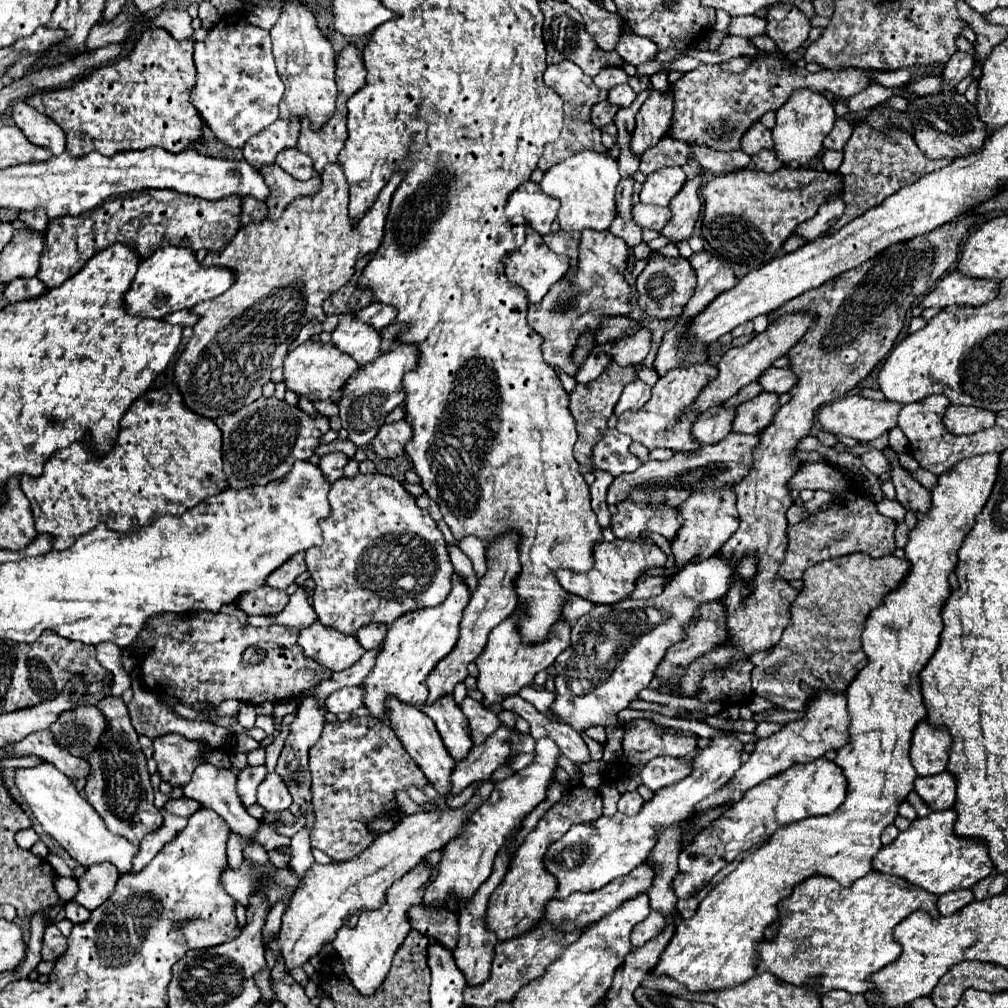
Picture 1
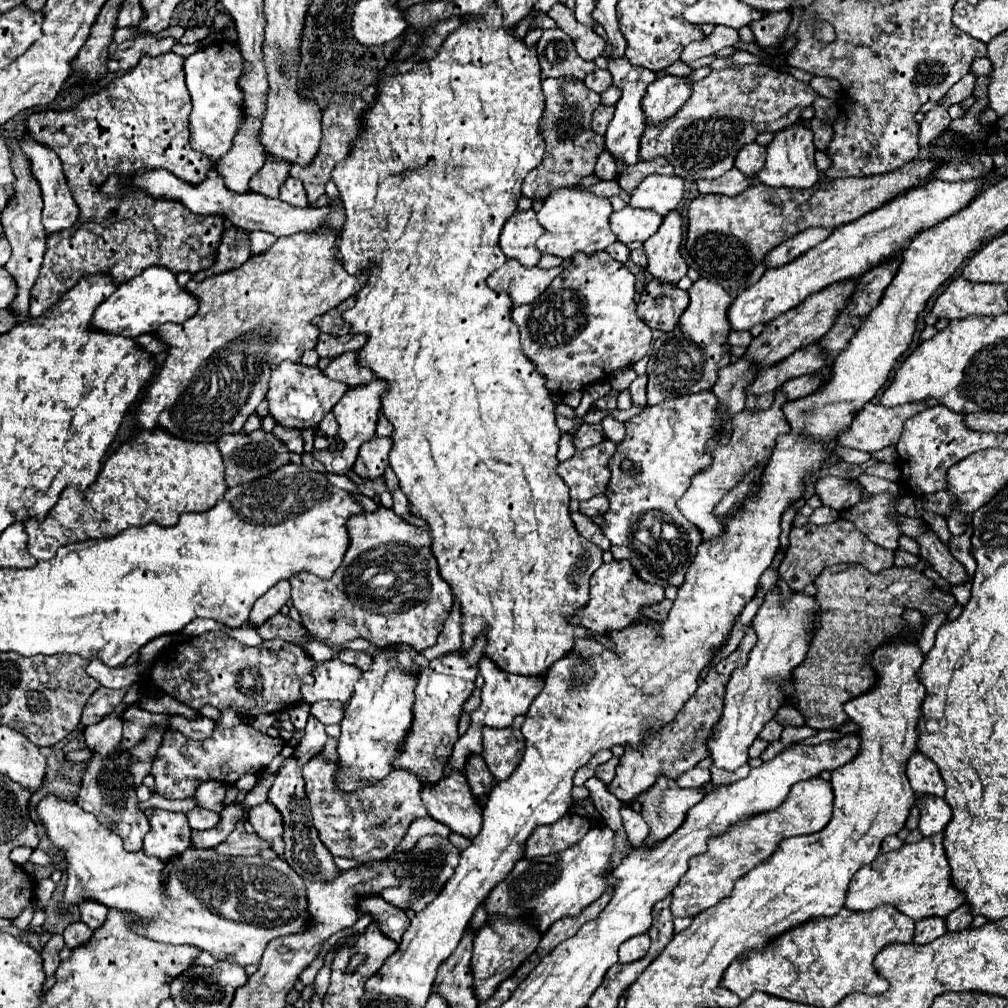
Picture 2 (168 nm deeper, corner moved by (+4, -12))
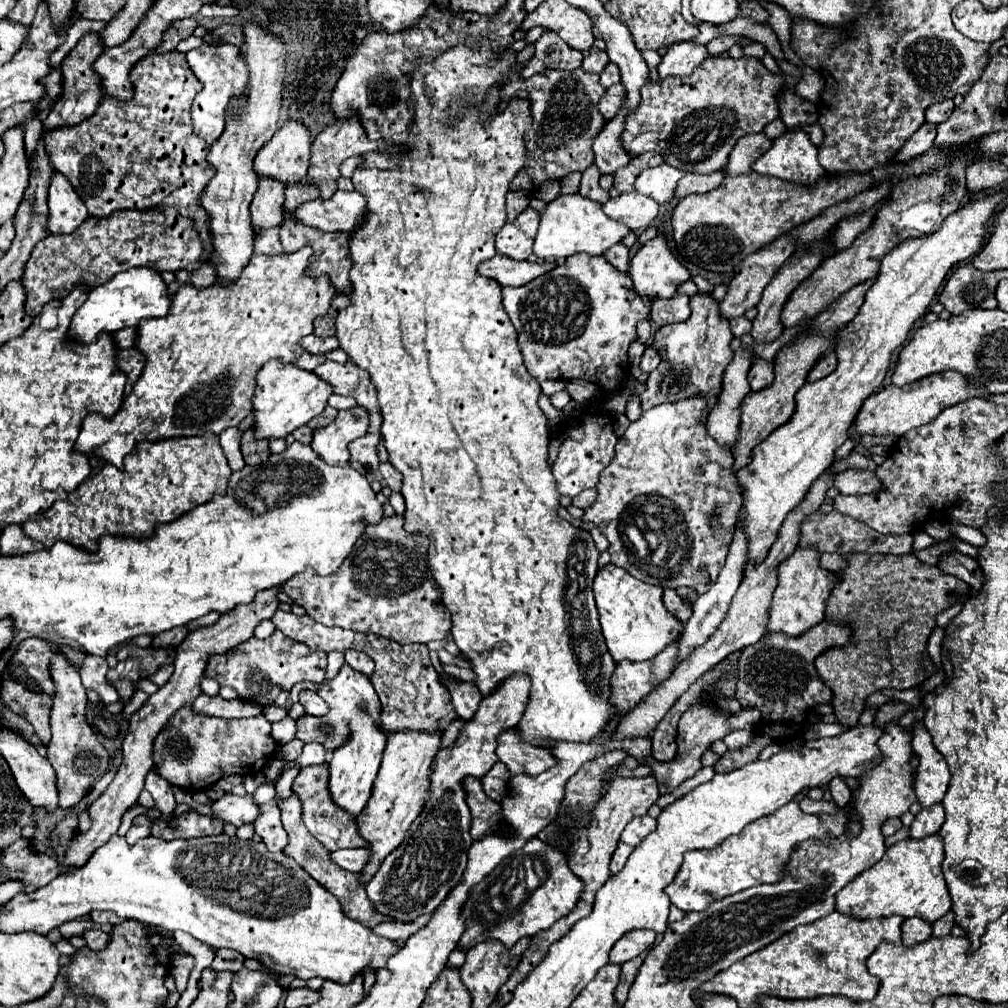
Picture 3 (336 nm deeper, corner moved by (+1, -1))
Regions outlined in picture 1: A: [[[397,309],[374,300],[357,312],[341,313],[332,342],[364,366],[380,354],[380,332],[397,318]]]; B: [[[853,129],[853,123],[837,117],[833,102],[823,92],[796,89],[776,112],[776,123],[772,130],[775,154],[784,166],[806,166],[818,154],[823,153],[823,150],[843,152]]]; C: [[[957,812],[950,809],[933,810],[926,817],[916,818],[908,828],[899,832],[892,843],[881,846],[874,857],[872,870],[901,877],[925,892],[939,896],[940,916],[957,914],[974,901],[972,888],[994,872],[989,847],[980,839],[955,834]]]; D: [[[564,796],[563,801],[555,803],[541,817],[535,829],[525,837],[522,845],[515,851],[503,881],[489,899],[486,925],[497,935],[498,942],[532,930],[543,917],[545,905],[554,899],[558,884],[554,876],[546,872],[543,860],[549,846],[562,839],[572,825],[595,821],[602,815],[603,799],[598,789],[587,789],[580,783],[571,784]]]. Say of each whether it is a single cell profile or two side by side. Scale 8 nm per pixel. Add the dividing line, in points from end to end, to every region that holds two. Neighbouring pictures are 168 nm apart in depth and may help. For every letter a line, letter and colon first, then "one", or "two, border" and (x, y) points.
A: two, border (355, 312), (354, 314), (358, 319), (370, 324), (379, 332)
B: two, border (837, 117), (834, 120), (832, 129), (822, 142), (823, 149)
C: two, border (971, 889), (957, 888), (939, 896)
D: one

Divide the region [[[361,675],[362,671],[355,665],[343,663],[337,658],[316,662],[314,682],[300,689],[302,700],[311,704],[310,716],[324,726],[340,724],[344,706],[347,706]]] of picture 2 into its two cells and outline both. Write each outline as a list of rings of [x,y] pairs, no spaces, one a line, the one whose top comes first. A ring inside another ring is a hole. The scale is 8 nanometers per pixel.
[[[337,658],[330,661],[316,662],[314,682],[300,689],[302,700],[313,704],[316,701],[340,701],[344,706],[353,695],[356,681],[361,678],[362,671],[355,665],[343,663]]]
[[[316,701],[310,705],[310,716],[321,721],[324,726],[340,724],[344,717],[344,705],[340,701]]]

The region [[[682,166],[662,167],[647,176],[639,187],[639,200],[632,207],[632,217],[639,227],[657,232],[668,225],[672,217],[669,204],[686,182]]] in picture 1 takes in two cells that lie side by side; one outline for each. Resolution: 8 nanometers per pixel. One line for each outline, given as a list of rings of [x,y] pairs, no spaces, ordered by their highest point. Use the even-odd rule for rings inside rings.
[[[682,166],[662,167],[647,176],[646,181],[639,187],[639,200],[646,205],[669,206],[672,197],[675,197],[686,182],[686,175]]]
[[[638,202],[632,207],[632,217],[639,227],[660,232],[665,225],[668,225],[672,214],[668,206],[646,205]]]

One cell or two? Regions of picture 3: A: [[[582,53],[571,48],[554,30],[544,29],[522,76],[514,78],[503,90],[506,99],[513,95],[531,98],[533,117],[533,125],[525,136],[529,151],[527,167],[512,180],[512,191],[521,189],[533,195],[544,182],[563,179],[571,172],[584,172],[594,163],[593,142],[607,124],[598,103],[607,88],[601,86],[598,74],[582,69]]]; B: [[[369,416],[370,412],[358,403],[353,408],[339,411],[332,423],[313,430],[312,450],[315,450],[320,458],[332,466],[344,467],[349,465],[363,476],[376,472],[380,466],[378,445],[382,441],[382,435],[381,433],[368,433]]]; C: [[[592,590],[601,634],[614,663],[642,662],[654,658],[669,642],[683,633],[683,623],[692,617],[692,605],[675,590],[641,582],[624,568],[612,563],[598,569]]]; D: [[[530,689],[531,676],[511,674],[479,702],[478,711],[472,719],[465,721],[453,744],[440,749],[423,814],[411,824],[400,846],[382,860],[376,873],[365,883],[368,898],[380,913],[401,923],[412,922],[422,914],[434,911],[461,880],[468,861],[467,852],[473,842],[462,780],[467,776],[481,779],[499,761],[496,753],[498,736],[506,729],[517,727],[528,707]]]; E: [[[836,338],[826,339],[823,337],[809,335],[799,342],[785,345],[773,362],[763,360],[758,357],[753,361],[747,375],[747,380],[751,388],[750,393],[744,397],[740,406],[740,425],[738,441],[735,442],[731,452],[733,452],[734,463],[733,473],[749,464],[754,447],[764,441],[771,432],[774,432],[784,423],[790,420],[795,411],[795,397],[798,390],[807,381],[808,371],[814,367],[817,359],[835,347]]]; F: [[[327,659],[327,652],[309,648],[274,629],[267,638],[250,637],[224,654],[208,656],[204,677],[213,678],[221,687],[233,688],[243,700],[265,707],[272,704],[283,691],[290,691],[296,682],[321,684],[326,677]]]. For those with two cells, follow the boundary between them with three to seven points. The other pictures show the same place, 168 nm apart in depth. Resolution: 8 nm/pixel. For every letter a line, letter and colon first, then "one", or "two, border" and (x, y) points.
A: two, border (581, 67), (570, 70), (549, 68), (526, 78), (521, 77)
B: two, border (367, 433), (356, 437), (347, 446), (350, 454), (349, 464)
C: two, border (664, 589), (662, 593), (664, 607), (683, 622)
D: one
E: two, border (773, 362), (773, 380), (771, 383), (758, 391), (751, 391)
F: one

